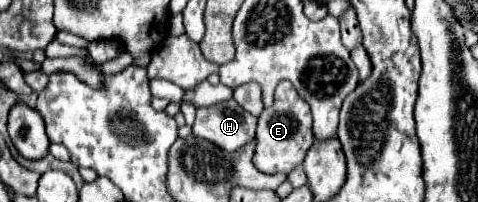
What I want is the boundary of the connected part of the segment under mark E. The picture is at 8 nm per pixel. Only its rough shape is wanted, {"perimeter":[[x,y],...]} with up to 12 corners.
{"perimeter":[[290,81],[258,117],[254,165],[290,173],[314,143],[310,105]]}

